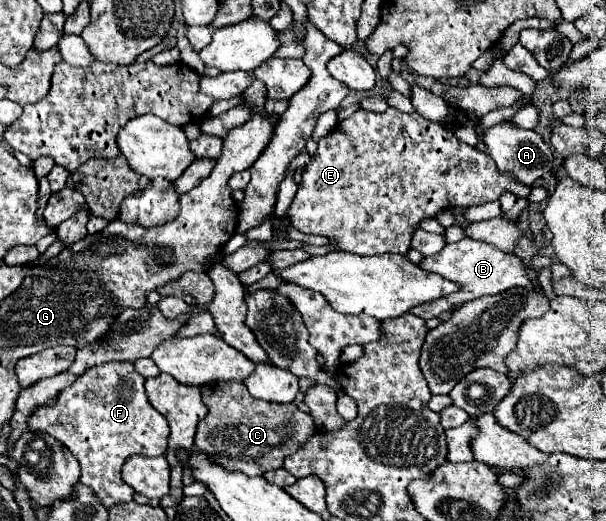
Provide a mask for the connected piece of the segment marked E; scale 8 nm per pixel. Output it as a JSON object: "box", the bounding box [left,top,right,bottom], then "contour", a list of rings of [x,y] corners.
{"box":[288,100,530,256],"contour":[[[446,100],[446,104],[448,104],[448,118],[444,118],[442,122],[432,122],[432,120],[424,118],[422,114],[416,114],[416,112],[406,114],[406,112],[396,110],[396,108],[388,108],[386,112],[380,112],[380,114],[368,112],[368,110],[358,110],[348,120],[340,122],[328,136],[318,140],[318,150],[302,172],[302,181],[298,185],[298,190],[288,211],[290,224],[304,234],[330,238],[332,244],[344,252],[352,252],[352,254],[360,254],[360,256],[376,256],[376,254],[402,254],[404,256],[410,250],[410,238],[412,238],[412,232],[418,228],[418,224],[426,218],[434,218],[440,210],[478,206],[484,202],[498,200],[504,192],[512,192],[518,198],[526,198],[530,194],[530,186],[522,186],[522,182],[516,182],[516,178],[512,178],[512,174],[500,174],[496,164],[492,162],[492,158],[488,158],[488,154],[484,154],[484,152],[480,152],[480,150],[476,150],[476,148],[472,148],[456,138],[454,132],[456,132],[456,128],[460,128],[460,122],[456,118],[458,106],[450,100]]]}

